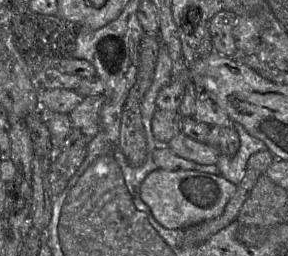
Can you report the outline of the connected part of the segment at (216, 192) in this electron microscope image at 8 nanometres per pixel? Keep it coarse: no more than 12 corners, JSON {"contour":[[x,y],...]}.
{"contour":[[156,169],[140,197],[167,229],[219,217],[237,185]]}

